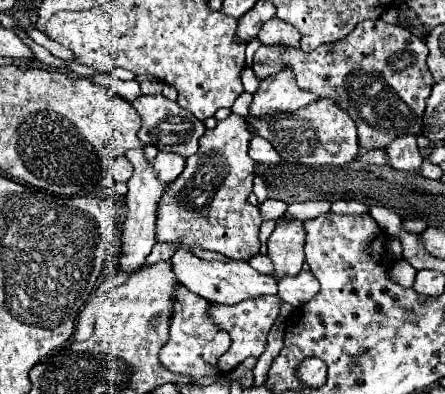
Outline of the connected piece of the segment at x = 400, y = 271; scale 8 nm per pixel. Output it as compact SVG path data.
M396 261L390 269L388 269L388 277L402 285L402 287L412 287L414 277L416 277L416 269L412 265L408 265L406 261Z

